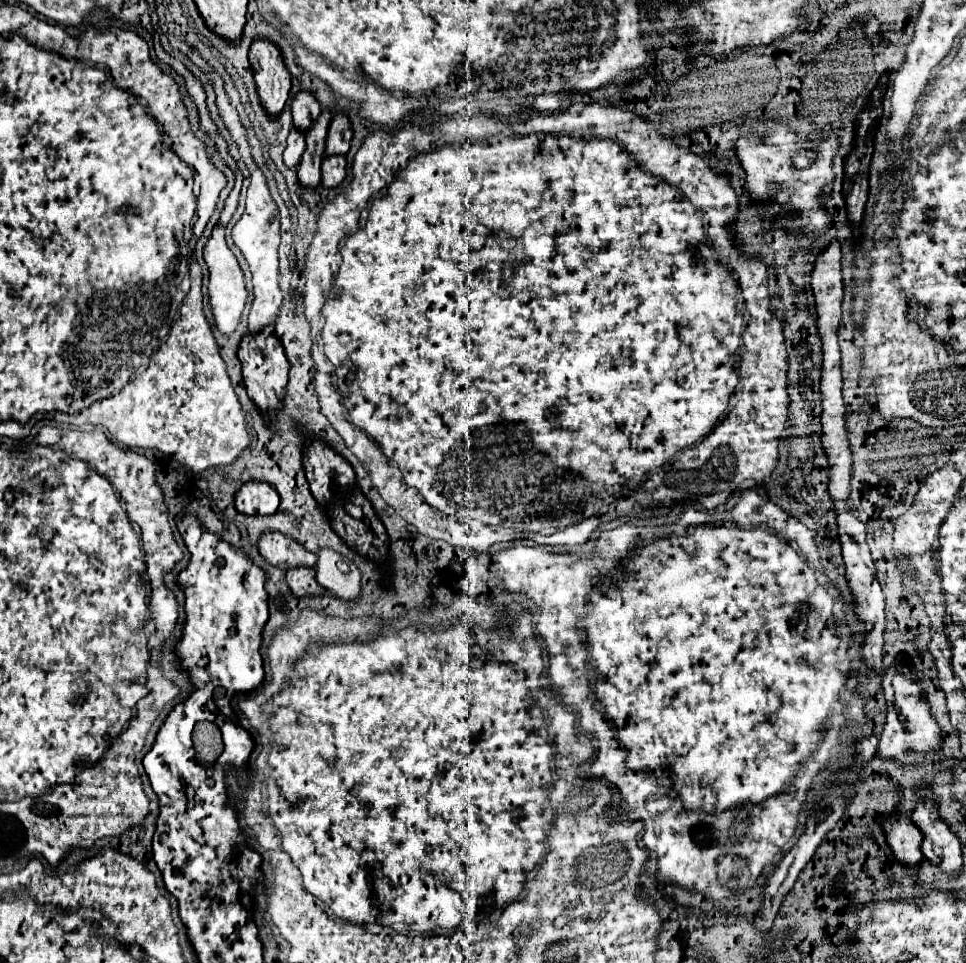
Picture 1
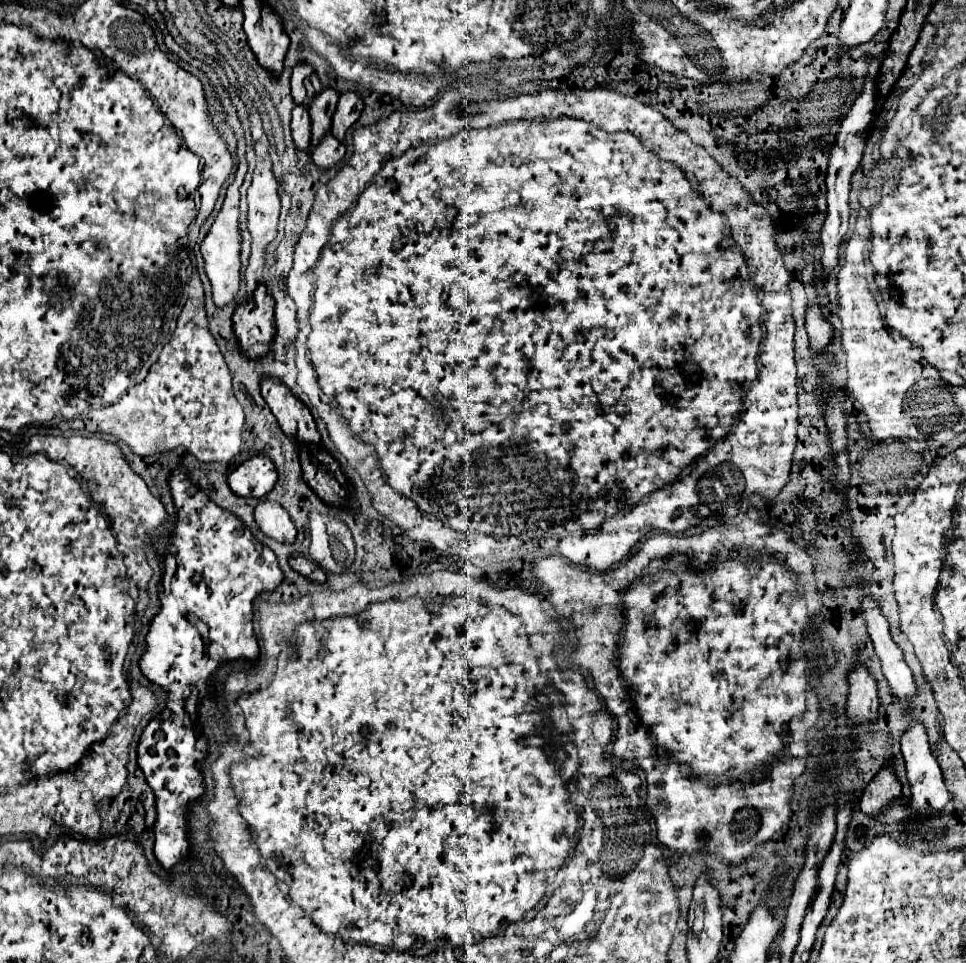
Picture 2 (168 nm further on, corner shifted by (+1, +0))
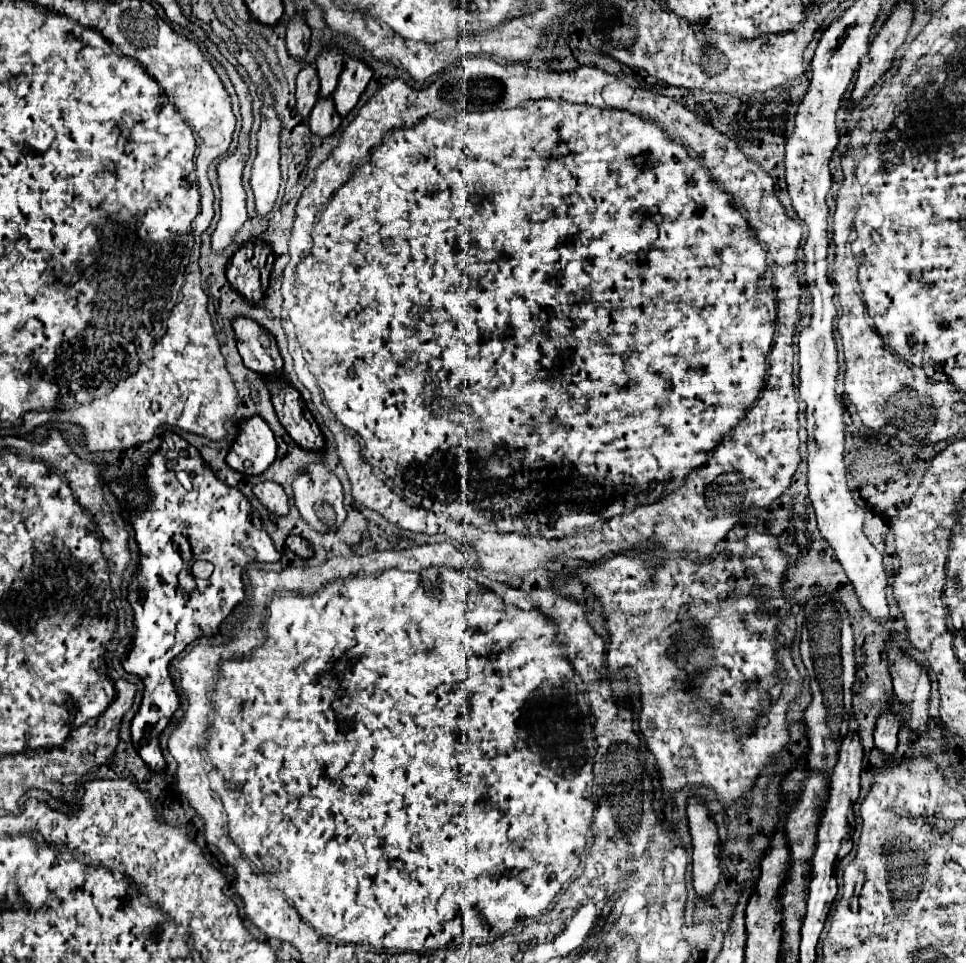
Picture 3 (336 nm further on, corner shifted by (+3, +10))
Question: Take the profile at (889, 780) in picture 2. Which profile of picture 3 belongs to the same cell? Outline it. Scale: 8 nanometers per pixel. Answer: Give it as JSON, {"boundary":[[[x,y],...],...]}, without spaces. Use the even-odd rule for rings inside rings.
{"boundary":[[[884,714],[876,722],[874,744],[888,758],[896,754],[896,746],[898,746],[896,734],[898,734],[898,728],[900,728],[900,718],[898,716],[892,716],[892,714]]]}

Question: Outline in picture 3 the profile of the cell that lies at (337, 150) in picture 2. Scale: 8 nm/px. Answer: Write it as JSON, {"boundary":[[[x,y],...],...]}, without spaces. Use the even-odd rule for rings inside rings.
{"boundary":[[[320,98],[316,102],[316,106],[314,106],[312,114],[310,114],[308,124],[310,124],[312,134],[318,136],[318,138],[328,138],[328,136],[332,136],[338,130],[340,116],[334,110],[332,98]]]}

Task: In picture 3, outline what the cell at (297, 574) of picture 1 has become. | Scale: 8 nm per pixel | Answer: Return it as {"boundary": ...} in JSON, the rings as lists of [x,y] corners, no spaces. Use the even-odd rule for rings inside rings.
{"boundary":[[[288,536],[288,538],[286,538],[286,546],[288,546],[296,556],[300,556],[300,558],[304,558],[304,560],[312,558],[312,554],[314,554],[310,542],[306,542],[302,536]]]}

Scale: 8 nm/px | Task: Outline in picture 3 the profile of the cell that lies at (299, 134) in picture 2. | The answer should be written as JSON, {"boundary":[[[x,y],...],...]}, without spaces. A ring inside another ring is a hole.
{"boundary":[[[304,66],[296,78],[296,112],[308,120],[318,100],[318,76],[314,66]]]}

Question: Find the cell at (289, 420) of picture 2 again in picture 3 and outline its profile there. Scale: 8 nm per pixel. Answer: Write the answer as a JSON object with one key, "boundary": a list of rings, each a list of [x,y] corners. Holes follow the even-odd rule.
{"boundary":[[[238,318],[238,322],[234,322],[234,330],[244,364],[264,378],[284,380],[284,362],[274,336],[250,318]]]}

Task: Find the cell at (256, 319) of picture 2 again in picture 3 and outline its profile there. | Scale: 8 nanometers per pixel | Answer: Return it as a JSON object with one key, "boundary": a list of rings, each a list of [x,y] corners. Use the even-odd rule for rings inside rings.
{"boundary":[[[248,242],[238,248],[228,262],[228,282],[230,286],[242,294],[246,302],[256,306],[268,290],[268,280],[272,272],[274,256],[272,250],[260,242]]]}

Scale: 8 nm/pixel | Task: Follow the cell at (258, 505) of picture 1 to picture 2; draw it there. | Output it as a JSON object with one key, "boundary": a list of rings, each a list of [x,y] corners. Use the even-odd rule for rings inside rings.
{"boundary":[[[252,456],[230,472],[228,484],[232,492],[238,496],[262,498],[272,490],[276,478],[276,466],[268,456]]]}

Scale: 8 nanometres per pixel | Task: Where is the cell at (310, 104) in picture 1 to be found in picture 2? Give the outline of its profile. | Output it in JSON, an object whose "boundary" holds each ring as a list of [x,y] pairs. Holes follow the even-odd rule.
{"boundary":[[[296,64],[292,70],[292,98],[296,104],[312,104],[322,86],[310,64]]]}

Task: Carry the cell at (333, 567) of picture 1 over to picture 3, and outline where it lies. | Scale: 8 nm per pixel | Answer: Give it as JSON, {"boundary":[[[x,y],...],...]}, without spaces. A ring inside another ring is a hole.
{"boundary":[[[314,462],[310,464],[294,482],[294,504],[300,510],[302,518],[316,530],[316,532],[328,532],[332,528],[340,528],[346,520],[346,508],[344,508],[344,496],[342,496],[342,486],[340,480],[322,464]]]}

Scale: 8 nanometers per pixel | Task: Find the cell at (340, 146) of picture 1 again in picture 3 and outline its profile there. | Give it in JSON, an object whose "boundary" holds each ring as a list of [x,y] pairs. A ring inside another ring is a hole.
{"boundary":[[[350,58],[346,62],[346,66],[340,74],[340,82],[332,94],[336,112],[342,118],[356,106],[356,102],[360,100],[360,94],[364,92],[370,78],[372,78],[372,70],[364,62],[356,60],[356,58]]]}

